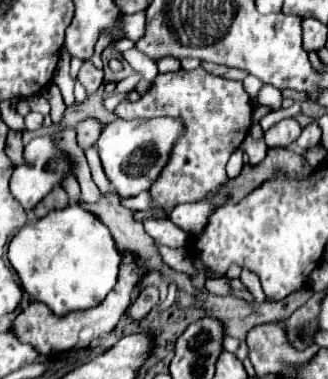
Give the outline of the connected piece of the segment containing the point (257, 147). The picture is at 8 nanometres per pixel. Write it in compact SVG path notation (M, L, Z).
M247 137L247 141L241 145L241 149L249 155L249 165L255 167L255 165L259 165L265 159L268 147L263 141L253 141L251 137Z

